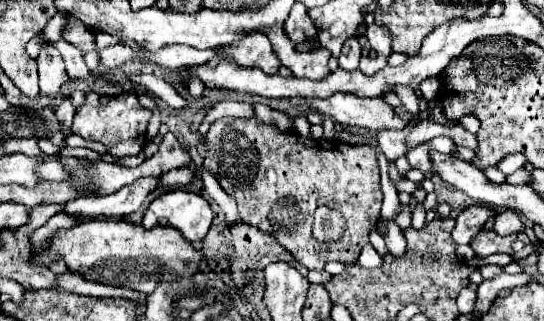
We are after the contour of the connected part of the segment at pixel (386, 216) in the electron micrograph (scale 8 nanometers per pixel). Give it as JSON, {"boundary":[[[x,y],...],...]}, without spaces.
{"boundary":[[[379,146],[373,148],[376,152],[381,176],[381,188],[383,192],[383,203],[380,220],[382,222],[394,220],[396,210],[400,206],[398,193],[392,185],[388,175],[388,161]]]}

